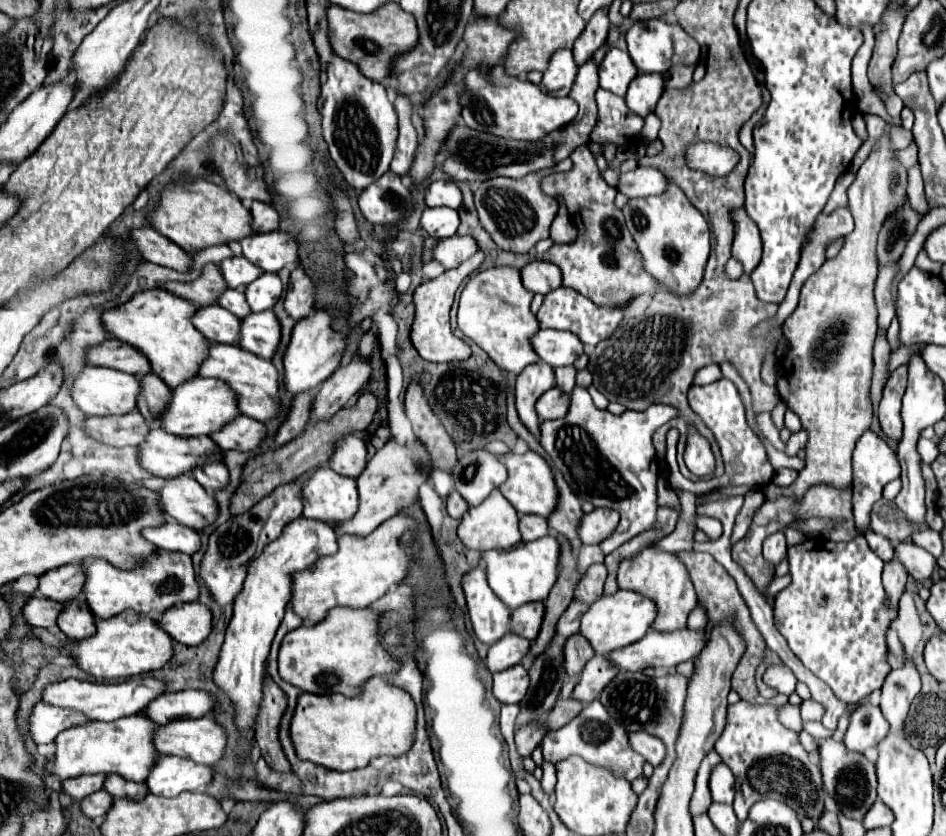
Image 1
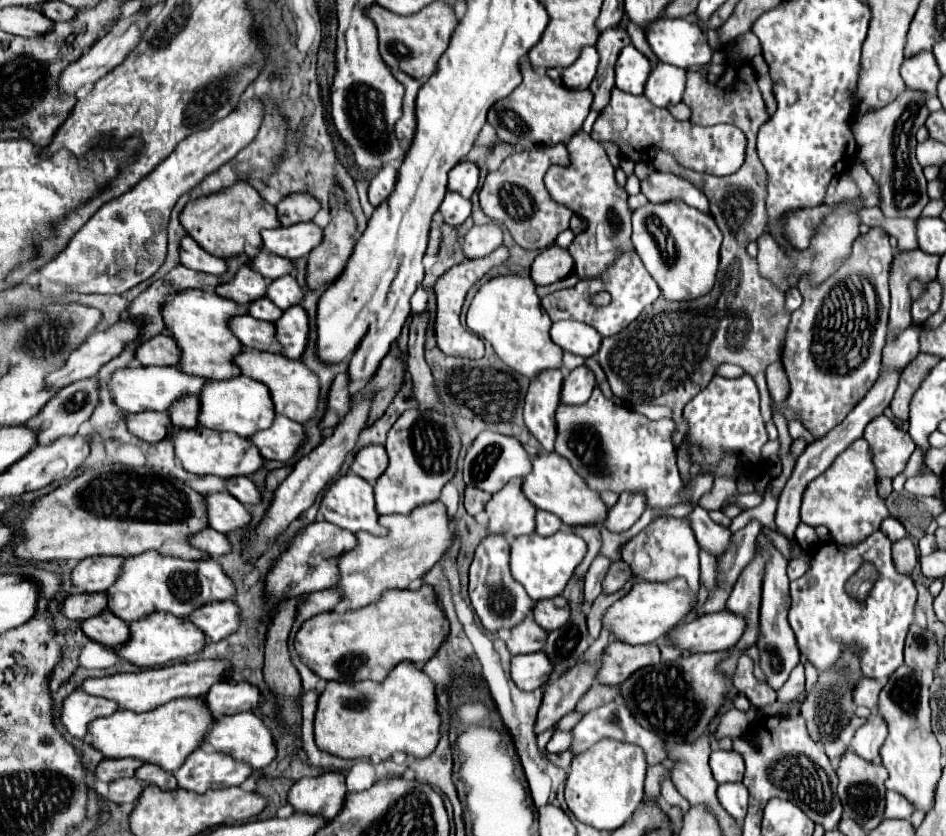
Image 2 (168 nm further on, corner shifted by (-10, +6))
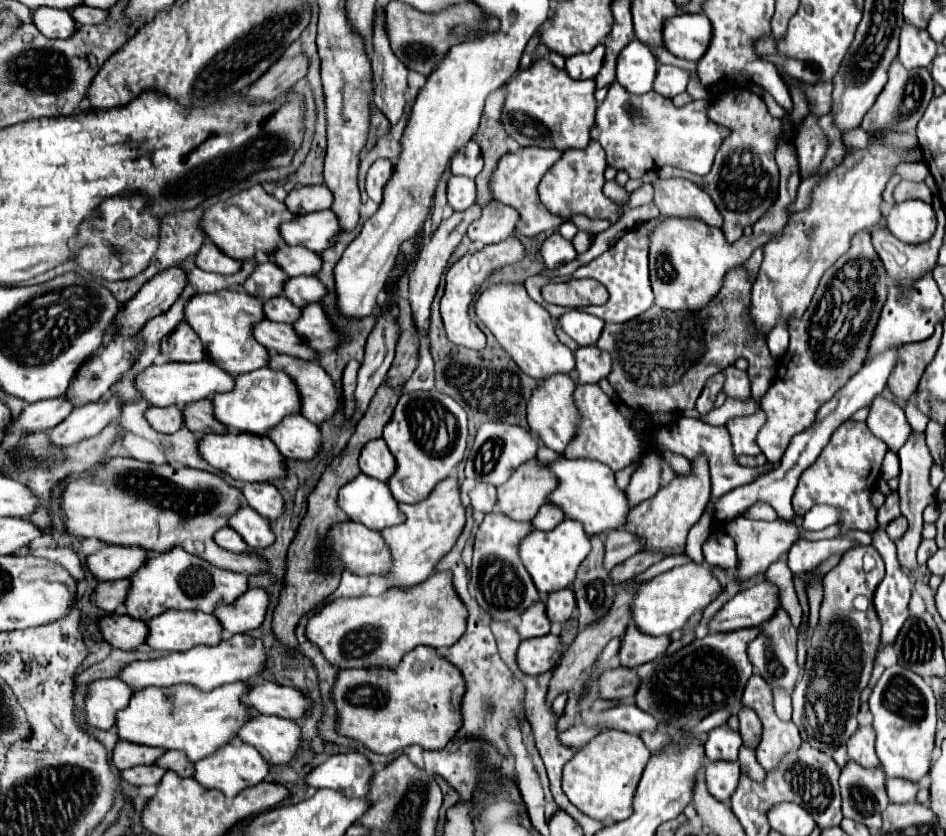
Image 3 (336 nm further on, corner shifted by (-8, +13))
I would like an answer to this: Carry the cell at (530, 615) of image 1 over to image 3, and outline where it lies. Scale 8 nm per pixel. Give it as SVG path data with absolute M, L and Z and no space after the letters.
M562 589L546 597L546 615L552 623L566 623L576 609L576 599L572 589Z

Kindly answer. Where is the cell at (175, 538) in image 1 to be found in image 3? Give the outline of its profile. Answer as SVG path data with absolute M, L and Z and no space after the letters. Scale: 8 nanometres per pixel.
M230 527L220 529L220 531L214 535L214 541L216 541L220 547L224 547L224 549L228 549L228 551L232 551L232 553L246 553L246 549L248 549L248 545L244 543L244 539L242 539L234 529L230 529Z

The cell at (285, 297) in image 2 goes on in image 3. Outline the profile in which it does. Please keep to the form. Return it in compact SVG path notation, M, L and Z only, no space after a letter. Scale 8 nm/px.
M300 275L300 277L290 277L284 283L284 291L282 291L296 307L304 307L308 303L320 301L326 295L324 285L312 277L312 275Z

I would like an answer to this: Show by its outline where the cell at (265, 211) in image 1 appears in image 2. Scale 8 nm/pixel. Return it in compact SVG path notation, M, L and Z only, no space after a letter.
M290 194L276 208L282 226L292 226L298 222L310 222L320 210L320 202L310 194Z

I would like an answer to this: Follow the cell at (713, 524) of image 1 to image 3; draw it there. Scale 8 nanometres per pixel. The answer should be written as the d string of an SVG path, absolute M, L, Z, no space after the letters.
M660 449L660 451L676 473L688 475L691 472L691 464L684 456L672 453L668 449Z

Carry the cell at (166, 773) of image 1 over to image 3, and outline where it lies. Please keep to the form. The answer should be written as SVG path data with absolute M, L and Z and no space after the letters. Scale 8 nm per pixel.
M228 743L216 753L194 763L194 779L208 789L220 789L228 797L234 797L244 787L264 781L266 775L268 775L268 763L252 745L246 745L246 743Z

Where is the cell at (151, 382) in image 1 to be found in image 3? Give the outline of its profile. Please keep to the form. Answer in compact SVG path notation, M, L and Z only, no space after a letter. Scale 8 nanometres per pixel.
M200 399L200 401L194 401L192 405L186 405L182 409L182 415L184 415L184 425L198 437L204 433L224 433L226 431L226 425L220 425L214 419L210 399Z

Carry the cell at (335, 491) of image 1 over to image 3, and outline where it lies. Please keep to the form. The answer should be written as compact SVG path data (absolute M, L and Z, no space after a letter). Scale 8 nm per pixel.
M364 473L340 489L338 505L352 521L374 531L382 531L404 521L404 513L398 509L388 485Z

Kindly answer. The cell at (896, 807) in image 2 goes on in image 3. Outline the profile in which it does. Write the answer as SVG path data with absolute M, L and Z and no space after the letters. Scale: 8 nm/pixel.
M886 779L886 791L892 803L910 803L916 799L918 785L904 779Z

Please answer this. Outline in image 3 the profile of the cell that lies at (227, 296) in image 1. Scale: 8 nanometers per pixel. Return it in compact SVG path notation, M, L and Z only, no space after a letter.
M278 295L264 303L264 315L270 321L294 323L300 317L300 309L296 305L292 305L284 295Z

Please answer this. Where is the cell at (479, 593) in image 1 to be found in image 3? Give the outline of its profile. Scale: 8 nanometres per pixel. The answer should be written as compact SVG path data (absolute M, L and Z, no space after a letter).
M492 511L480 523L480 529L474 539L474 559L472 559L472 587L478 605L490 613L492 619L516 623L520 613L540 601L540 595L518 559L518 543L530 531L530 523L518 523L510 517L504 517L500 511Z

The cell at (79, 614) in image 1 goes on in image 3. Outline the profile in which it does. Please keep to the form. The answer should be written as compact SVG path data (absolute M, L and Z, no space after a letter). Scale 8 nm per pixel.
M114 613L100 619L100 633L110 645L124 651L132 651L146 641L148 627L144 621L136 621L128 615Z

